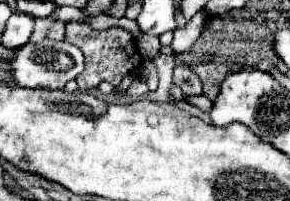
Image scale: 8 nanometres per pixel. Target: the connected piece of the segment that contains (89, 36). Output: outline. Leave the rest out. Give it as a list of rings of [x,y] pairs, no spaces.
[[[68,22],[66,24],[66,42],[76,44],[86,58],[86,70],[76,78],[80,90],[96,88],[100,82],[110,82],[118,86],[126,74],[140,68],[142,56],[138,52],[138,46],[130,32],[126,30],[110,30],[110,32],[96,32],[88,22]]]

